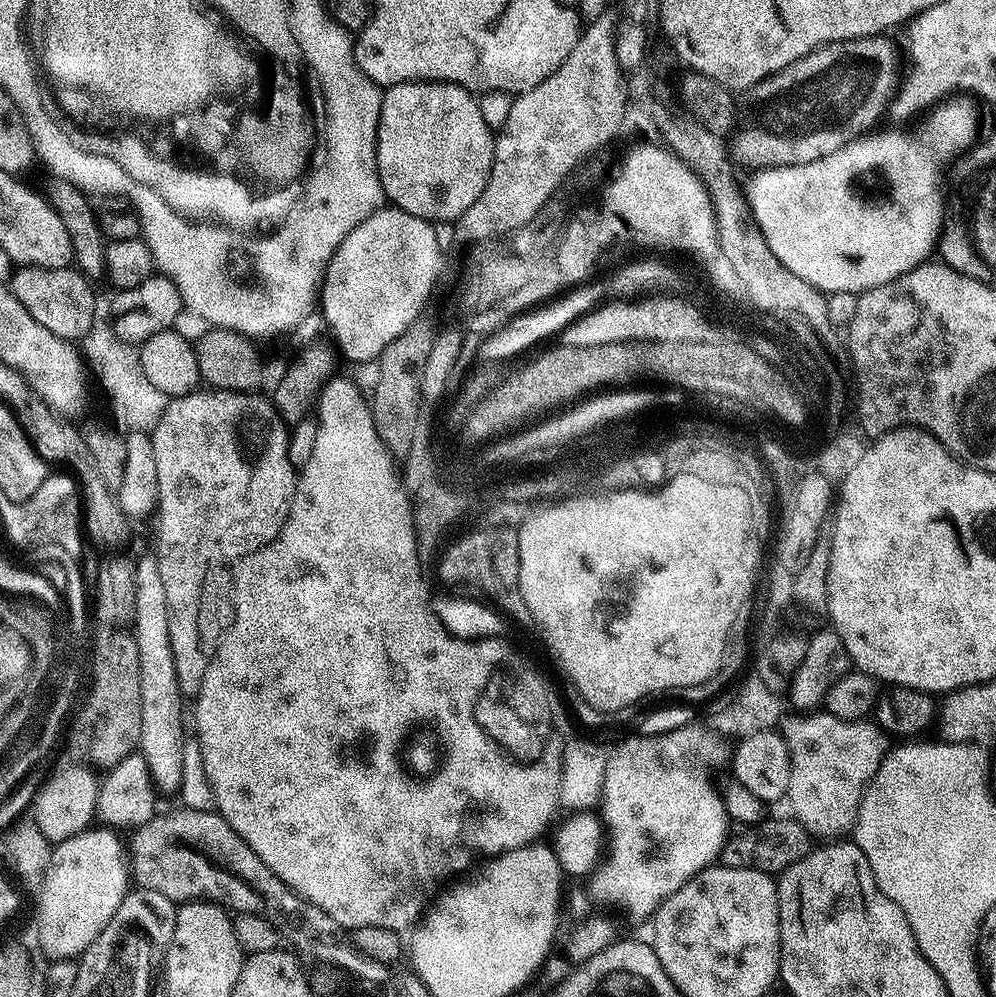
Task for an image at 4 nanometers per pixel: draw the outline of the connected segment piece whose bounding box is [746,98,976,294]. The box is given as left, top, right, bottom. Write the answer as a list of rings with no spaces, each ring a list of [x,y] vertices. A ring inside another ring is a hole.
[[[944,98],[931,109],[932,113],[928,116],[928,128],[932,131],[932,144],[924,136],[919,136],[916,132],[908,130],[882,130],[883,128],[867,132],[856,140],[846,142],[834,154],[826,154],[826,158],[818,158],[814,162],[805,164],[795,164],[794,166],[782,166],[781,168],[765,168],[757,171],[752,181],[746,184],[746,195],[752,214],[763,221],[764,228],[767,229],[768,241],[774,250],[774,258],[786,266],[798,278],[810,282],[819,292],[833,294],[840,288],[840,284],[860,284],[860,292],[869,292],[877,284],[885,284],[895,277],[906,274],[914,270],[920,264],[929,259],[928,256],[937,251],[942,229],[946,224],[946,200],[944,204],[944,164],[948,164],[964,147],[971,147],[972,140],[976,136],[976,108],[968,100],[952,100],[956,98]]]

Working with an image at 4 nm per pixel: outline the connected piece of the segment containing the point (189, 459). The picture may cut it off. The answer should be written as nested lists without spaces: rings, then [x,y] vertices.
[[[225,388],[215,390],[197,390],[178,396],[167,401],[165,412],[158,418],[158,424],[150,433],[152,445],[154,446],[154,459],[158,470],[158,482],[166,484],[166,500],[180,500],[182,506],[182,522],[190,522],[186,528],[188,532],[200,534],[200,540],[214,540],[224,546],[228,546],[230,552],[237,552],[240,557],[266,546],[282,530],[282,526],[288,517],[288,511],[292,505],[292,499],[296,493],[296,482],[298,479],[297,465],[290,462],[288,457],[288,438],[290,435],[289,425],[280,415],[279,409],[267,395],[259,396],[259,391],[231,392]]]

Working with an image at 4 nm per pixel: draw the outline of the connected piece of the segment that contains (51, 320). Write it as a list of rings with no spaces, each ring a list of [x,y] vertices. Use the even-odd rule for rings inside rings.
[[[20,266],[12,273],[10,287],[14,298],[26,306],[26,311],[34,322],[46,326],[50,334],[63,340],[80,342],[93,321],[93,311],[97,293],[84,273],[75,267],[39,268],[38,266]]]

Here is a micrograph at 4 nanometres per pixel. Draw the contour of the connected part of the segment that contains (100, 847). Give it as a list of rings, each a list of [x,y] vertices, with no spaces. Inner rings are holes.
[[[102,826],[99,827],[100,828],[93,827],[87,832],[79,832],[74,838],[61,839],[59,841],[60,845],[57,843],[52,849],[52,862],[48,866],[47,873],[43,877],[42,883],[39,885],[38,899],[40,898],[40,901],[36,904],[36,928],[40,931],[40,948],[49,956],[49,961],[57,962],[59,960],[72,960],[83,954],[83,952],[94,942],[94,938],[98,938],[98,934],[102,934],[102,930],[108,925],[110,918],[114,918],[118,906],[130,891],[130,868],[126,863],[125,845],[124,848],[120,845],[120,840],[116,837],[119,835],[117,835],[115,831],[107,830]]]

